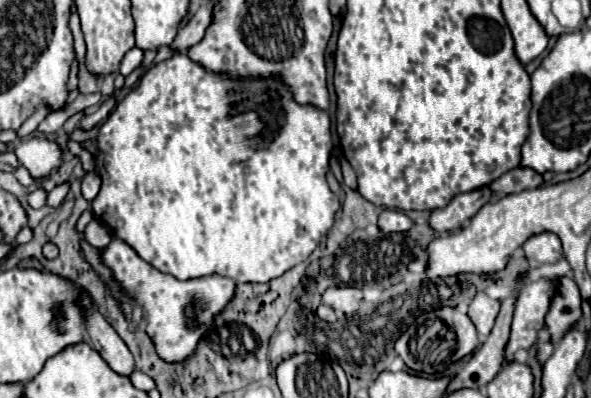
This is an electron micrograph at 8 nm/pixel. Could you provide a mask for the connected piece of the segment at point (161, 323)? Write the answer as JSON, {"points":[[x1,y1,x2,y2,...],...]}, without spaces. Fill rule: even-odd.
{"points":[[115,240,103,250,103,262,113,270,115,280,139,302,143,310,145,330,151,336,157,354,163,360,185,360,195,350,199,338,207,332,213,314,231,300,235,292,235,282,223,276,207,276,203,280,175,280,169,274,159,272,139,256,135,256,133,248,127,248,121,240]]}

